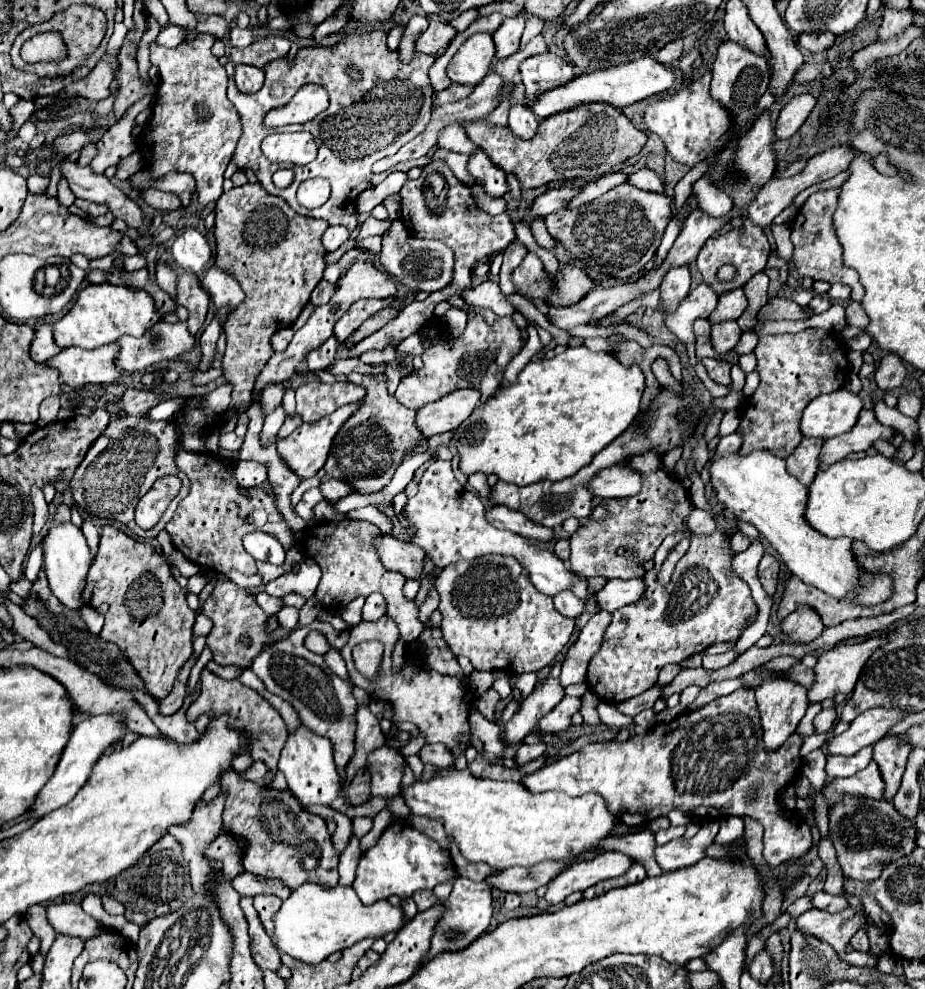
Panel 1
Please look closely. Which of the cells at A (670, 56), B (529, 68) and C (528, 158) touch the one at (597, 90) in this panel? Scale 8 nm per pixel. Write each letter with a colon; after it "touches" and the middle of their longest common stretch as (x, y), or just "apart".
A: touches (661, 62)
B: touches (552, 89)
C: touches (582, 103)

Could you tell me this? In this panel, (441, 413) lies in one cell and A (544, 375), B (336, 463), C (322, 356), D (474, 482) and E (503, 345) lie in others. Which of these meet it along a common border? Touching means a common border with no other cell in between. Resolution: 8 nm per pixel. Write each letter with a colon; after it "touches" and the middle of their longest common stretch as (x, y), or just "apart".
A: touches (467, 417)
B: touches (418, 427)
C: apart
D: apart
E: touches (454, 391)

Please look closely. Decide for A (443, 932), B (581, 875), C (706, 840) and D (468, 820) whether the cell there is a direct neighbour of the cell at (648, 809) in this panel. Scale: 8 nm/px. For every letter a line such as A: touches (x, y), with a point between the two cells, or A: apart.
A: apart
B: apart
C: touches (710, 819)
D: touches (575, 796)

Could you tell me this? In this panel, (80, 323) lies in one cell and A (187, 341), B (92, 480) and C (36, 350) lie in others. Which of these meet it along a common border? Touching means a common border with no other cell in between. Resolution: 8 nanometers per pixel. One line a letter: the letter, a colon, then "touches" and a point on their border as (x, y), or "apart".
A: touches (140, 335)
B: apart
C: touches (54, 339)

